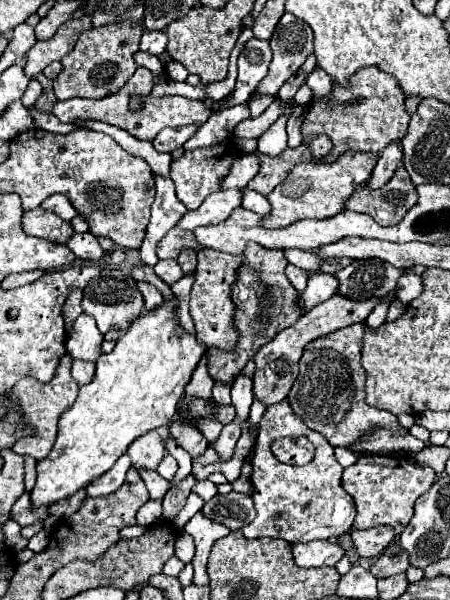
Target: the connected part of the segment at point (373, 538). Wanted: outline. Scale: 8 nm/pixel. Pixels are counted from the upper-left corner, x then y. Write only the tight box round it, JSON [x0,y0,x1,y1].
[351,525,395,557]

